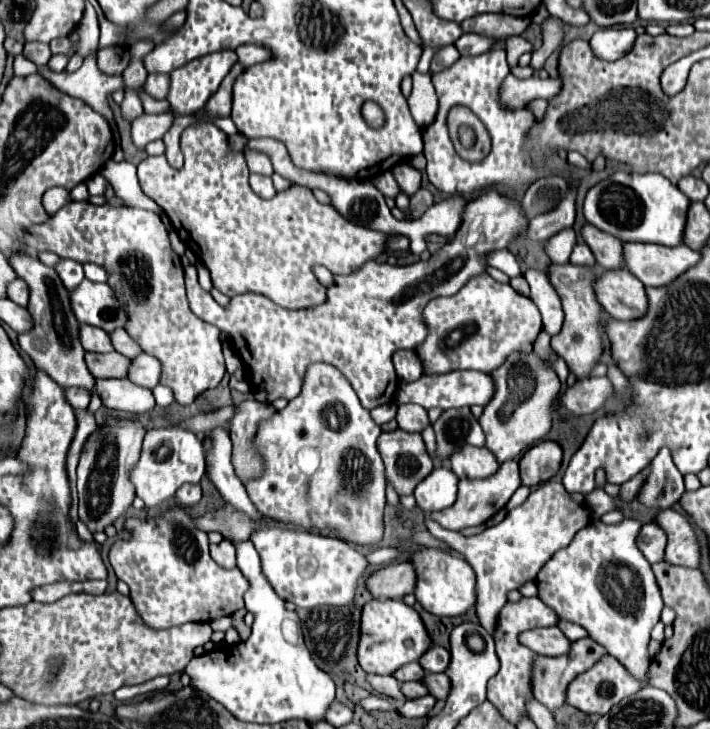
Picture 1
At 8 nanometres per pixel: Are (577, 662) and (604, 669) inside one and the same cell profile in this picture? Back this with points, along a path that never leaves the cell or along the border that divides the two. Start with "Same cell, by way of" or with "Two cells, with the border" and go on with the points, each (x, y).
Two cells, with the border (567, 705), (566, 693), (569, 684), (579, 674), (590, 670), (599, 660), (602, 660), (602, 657), (608, 655)

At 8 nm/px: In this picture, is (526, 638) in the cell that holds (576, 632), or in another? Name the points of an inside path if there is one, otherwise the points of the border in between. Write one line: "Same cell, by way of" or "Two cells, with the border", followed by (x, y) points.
Two cells, with the border (558, 626), (558, 628), (560, 628), (560, 630), (565, 634), (565, 636), (567, 636), (567, 638), (569, 638), (569, 640), (571, 640), (572, 643)

